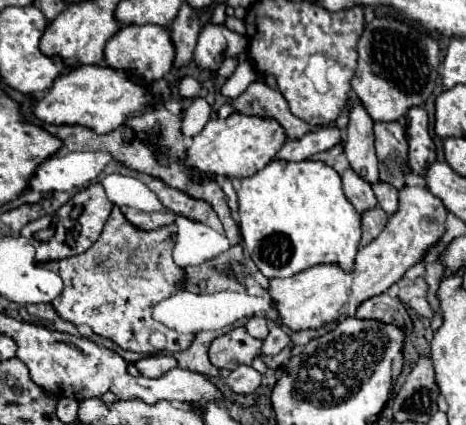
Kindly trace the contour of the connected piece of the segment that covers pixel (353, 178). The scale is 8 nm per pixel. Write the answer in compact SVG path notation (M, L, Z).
M352 168L344 170L342 174L342 184L344 184L344 194L346 198L352 202L352 206L362 214L366 208L374 208L378 202L376 202L376 196L372 192L372 186L360 178Z

